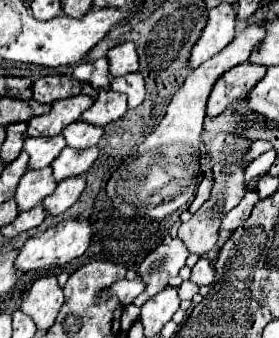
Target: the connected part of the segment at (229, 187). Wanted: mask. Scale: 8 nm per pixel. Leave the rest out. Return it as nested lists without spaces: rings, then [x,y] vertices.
[[[216,135],[214,141],[208,145],[208,153],[210,153],[210,161],[212,161],[212,171],[214,171],[214,189],[212,189],[212,197],[190,217],[190,221],[182,223],[178,237],[182,239],[182,243],[188,247],[190,253],[196,253],[198,257],[206,255],[208,251],[214,249],[216,241],[218,241],[218,227],[220,227],[220,219],[224,217],[226,211],[230,211],[232,207],[236,207],[236,203],[240,203],[242,195],[244,195],[244,169],[242,159],[248,151],[252,143],[248,139],[240,139],[236,135]]]

